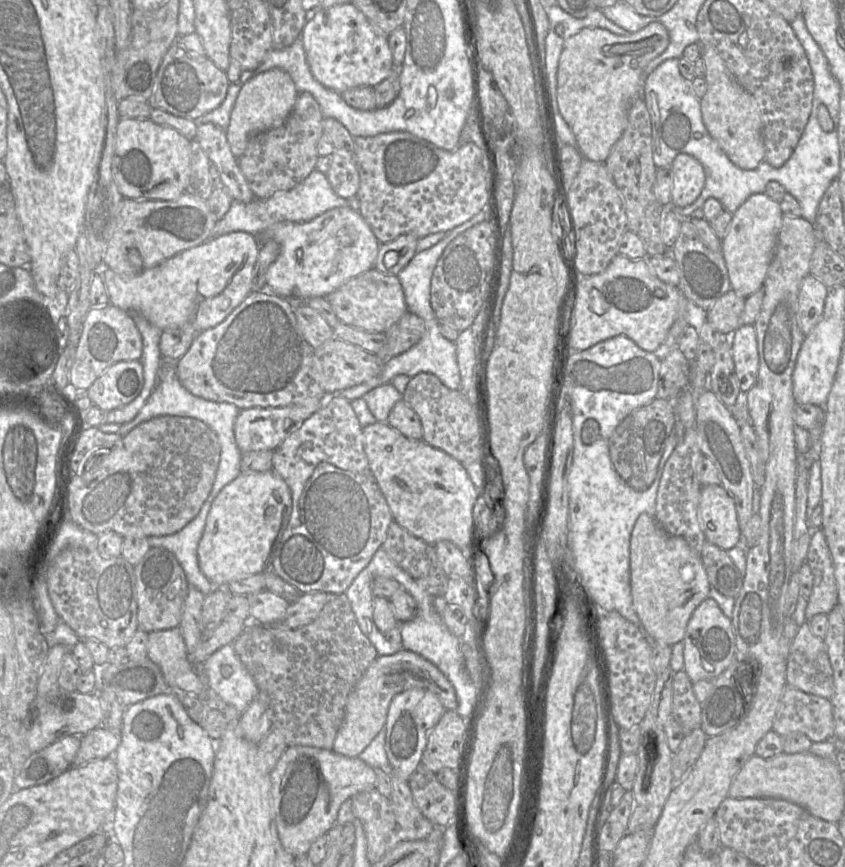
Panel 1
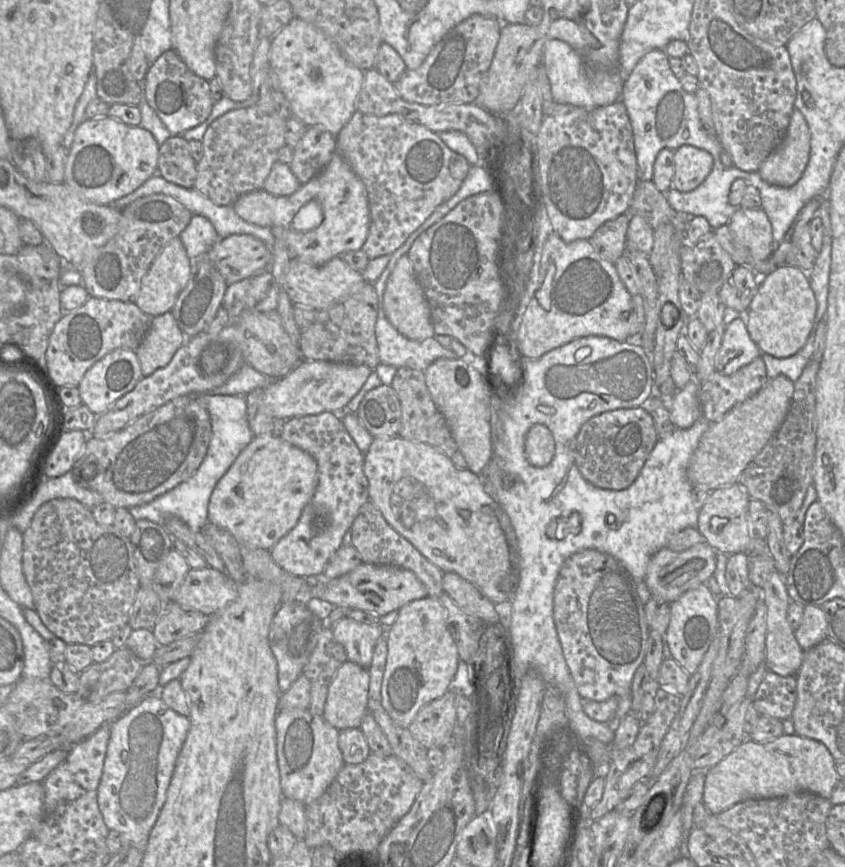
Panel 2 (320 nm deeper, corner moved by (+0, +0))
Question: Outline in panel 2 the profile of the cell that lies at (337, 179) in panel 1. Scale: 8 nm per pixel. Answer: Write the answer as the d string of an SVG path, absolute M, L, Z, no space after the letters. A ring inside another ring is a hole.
M310 126L293 149L289 167L304 184L313 179L336 153L336 137L321 126Z

